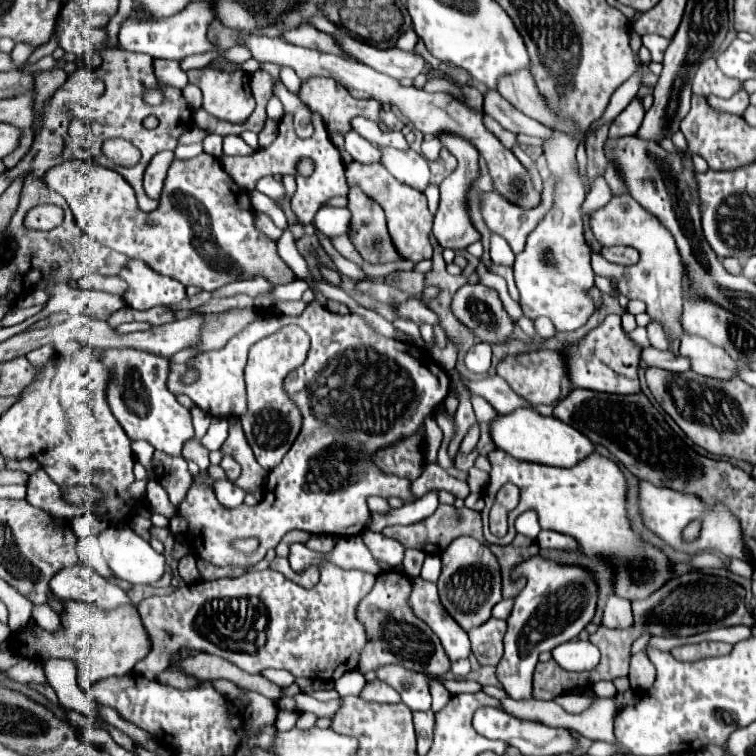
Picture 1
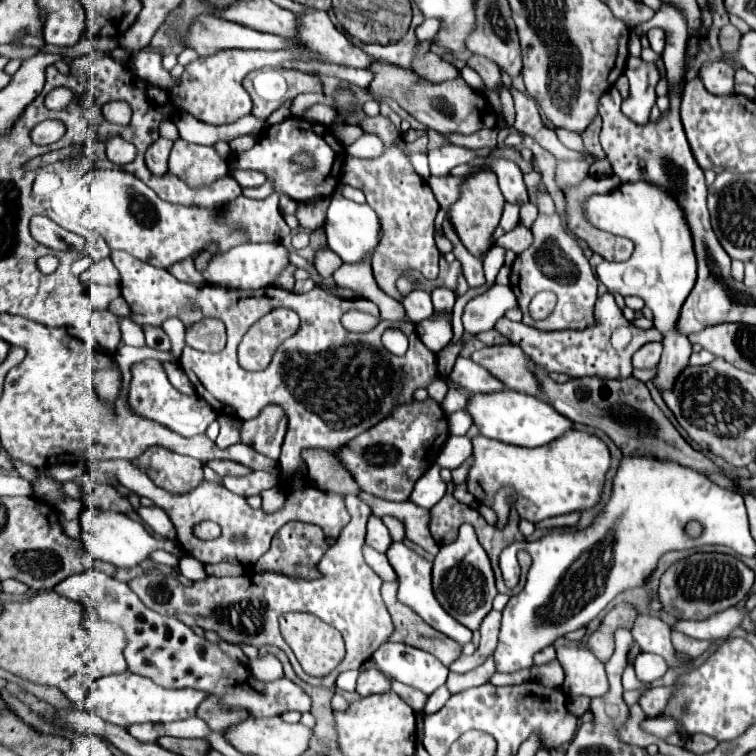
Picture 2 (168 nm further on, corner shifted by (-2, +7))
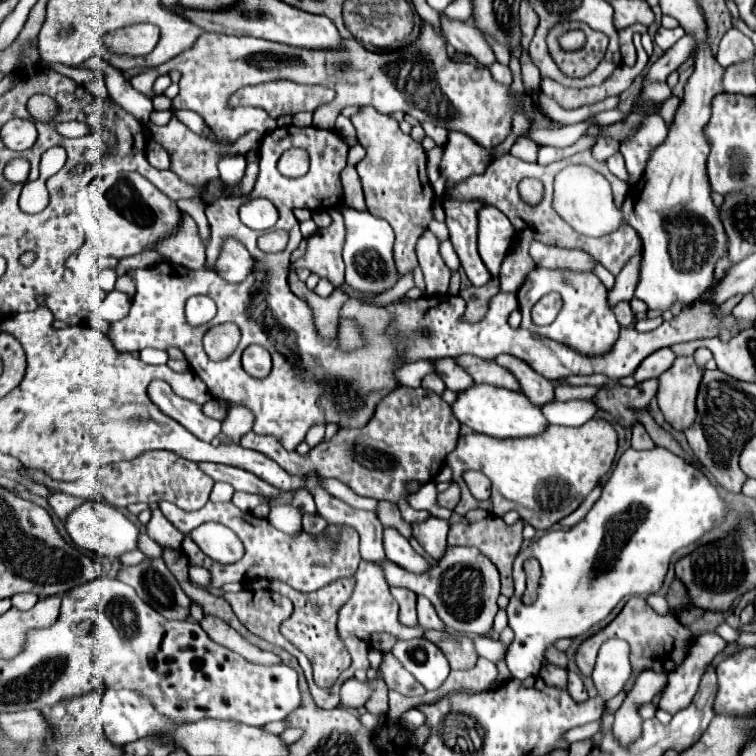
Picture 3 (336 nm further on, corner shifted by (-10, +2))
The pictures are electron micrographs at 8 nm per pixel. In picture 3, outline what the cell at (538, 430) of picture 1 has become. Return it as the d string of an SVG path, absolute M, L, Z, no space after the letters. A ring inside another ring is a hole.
M472 385L464 393L458 393L456 403L452 405L456 419L462 425L468 425L476 433L484 433L496 439L518 439L518 437L536 437L548 429L548 419L542 409L528 401L520 391L508 391L492 385Z

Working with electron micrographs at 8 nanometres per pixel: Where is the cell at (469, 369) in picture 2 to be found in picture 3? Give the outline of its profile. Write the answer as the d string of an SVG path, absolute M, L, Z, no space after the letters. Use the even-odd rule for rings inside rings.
M452 357L436 359L436 373L454 393L462 393L462 389L470 389L470 385L474 383L470 373L466 369L460 369L460 365L456 365L456 359Z

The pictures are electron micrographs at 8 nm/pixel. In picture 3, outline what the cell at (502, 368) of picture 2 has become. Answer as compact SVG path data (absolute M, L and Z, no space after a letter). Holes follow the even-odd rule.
M460 355L458 363L472 375L472 379L476 383L486 383L486 385L504 387L510 391L520 391L520 383L516 383L516 377L502 365L496 365L496 361L484 361L474 355Z

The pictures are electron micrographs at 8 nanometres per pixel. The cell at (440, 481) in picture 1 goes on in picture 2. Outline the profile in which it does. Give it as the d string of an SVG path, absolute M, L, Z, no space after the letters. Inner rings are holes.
M352 494L344 496L344 504L350 514L350 522L340 534L338 542L328 548L328 552L317 564L317 569L324 574L320 580L294 580L280 574L244 574L230 578L210 576L204 582L194 582L190 588L186 588L176 578L160 574L158 568L150 568L148 572L128 580L128 586L150 610L162 616L176 616L188 626L212 630L230 644L252 644L256 648L264 644L278 646L286 652L294 672L304 682L312 686L332 688L340 672L358 670L376 652L380 644L388 642L390 634L394 632L394 622L380 596L382 580L372 572L372 568L368 568L362 556L370 508L358 496ZM284 612L310 612L326 624L334 626L344 636L346 658L332 674L328 674L326 678L312 678L302 670L294 652L280 636L278 616Z

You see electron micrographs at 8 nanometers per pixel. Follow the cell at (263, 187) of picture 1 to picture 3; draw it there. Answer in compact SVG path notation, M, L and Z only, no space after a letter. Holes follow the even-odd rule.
M230 155L230 157L224 157L220 163L218 163L218 169L220 169L220 179L234 187L238 185L244 175L246 175L246 159L240 157L240 155Z

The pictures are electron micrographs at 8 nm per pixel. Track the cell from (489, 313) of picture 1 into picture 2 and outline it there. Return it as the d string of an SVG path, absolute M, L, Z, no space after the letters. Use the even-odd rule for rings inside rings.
M448 218L444 220L442 230L444 230L446 238L448 238L448 240L452 242L452 246L454 246L454 250L452 250L452 252L456 254L458 262L462 264L462 272L464 272L464 278L468 280L470 288L482 286L482 284L484 284L482 260L480 260L480 258L476 258L476 256L472 256L472 254L470 254L470 252L464 248L464 244L460 242L460 238L458 238L458 234L454 232L454 228L452 228L452 224L450 224L450 220L448 220Z

